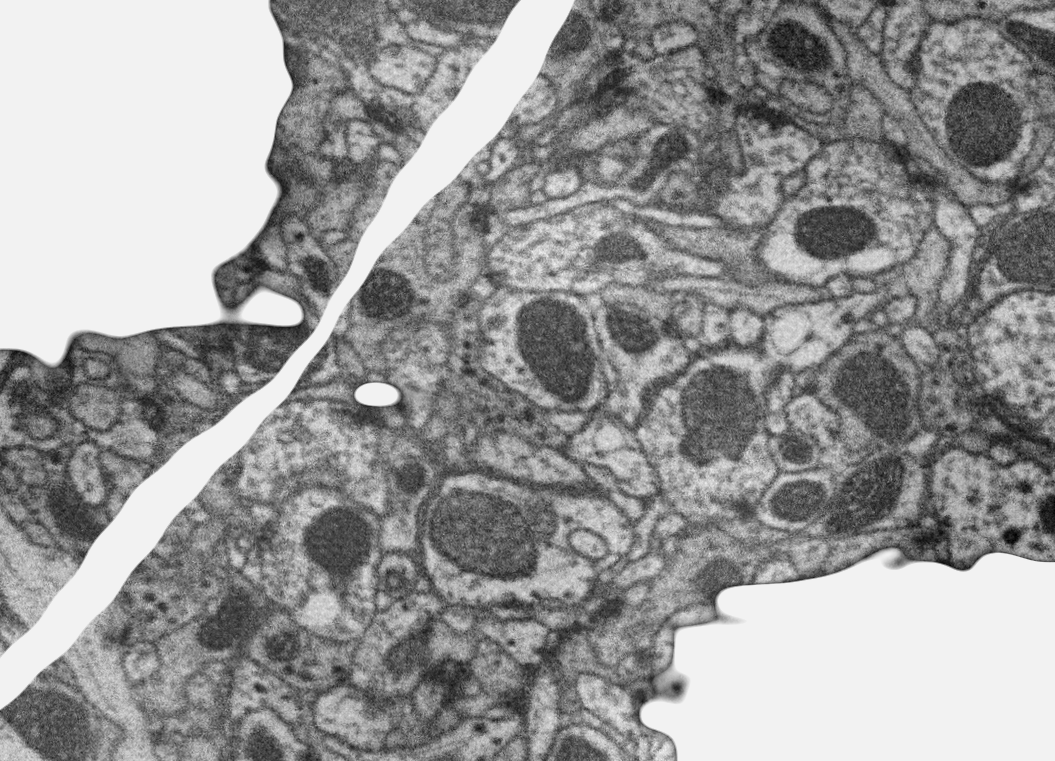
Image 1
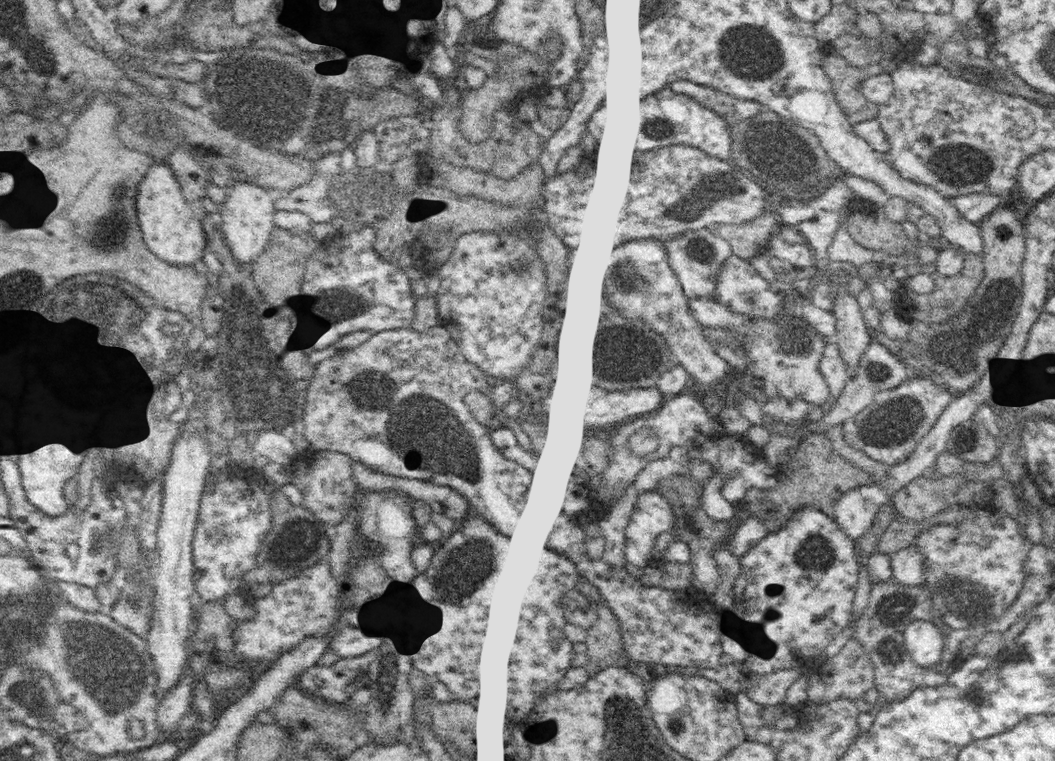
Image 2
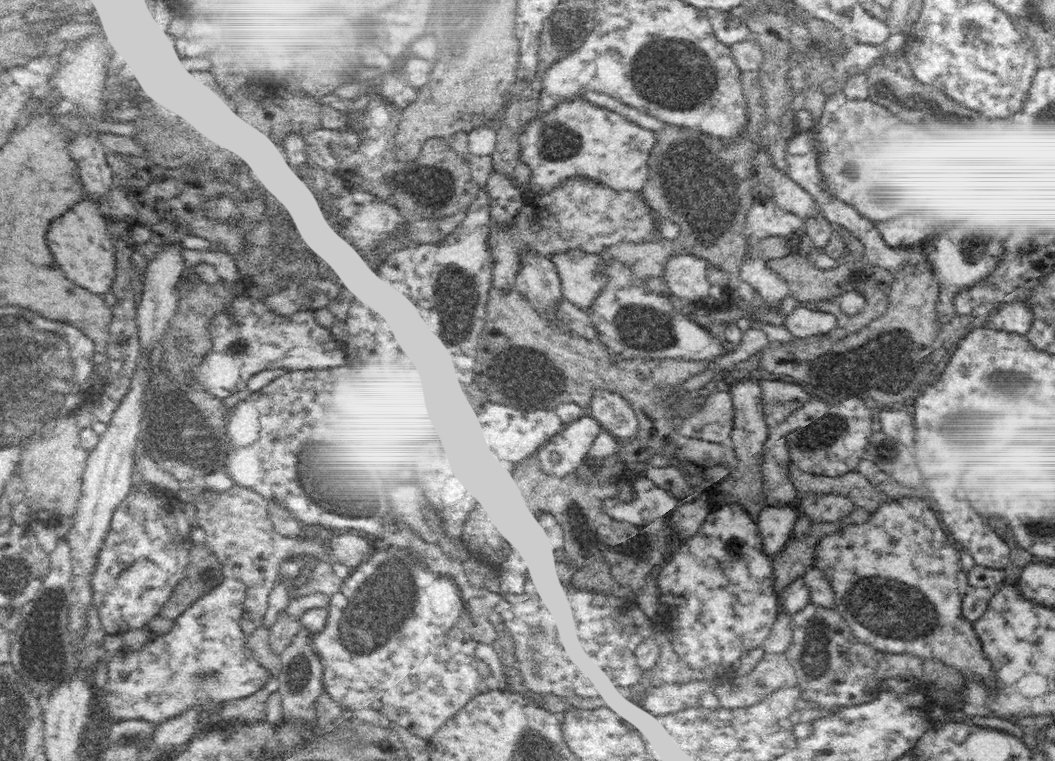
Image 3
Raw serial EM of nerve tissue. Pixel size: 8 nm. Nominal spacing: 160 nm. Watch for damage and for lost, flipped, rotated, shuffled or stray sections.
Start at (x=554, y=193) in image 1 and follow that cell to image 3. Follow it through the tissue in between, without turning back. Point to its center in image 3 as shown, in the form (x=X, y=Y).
(x=573, y=139)

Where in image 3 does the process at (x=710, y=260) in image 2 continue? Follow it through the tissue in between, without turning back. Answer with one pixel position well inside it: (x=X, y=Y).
(x=582, y=276)

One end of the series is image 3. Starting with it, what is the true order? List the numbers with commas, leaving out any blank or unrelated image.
3, 2, 1

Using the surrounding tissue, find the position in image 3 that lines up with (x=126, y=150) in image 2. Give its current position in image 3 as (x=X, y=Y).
(x=51, y=190)

